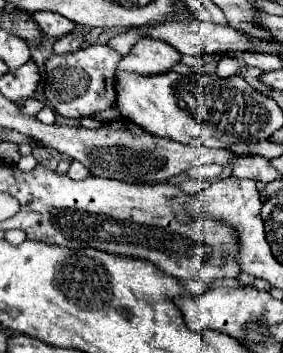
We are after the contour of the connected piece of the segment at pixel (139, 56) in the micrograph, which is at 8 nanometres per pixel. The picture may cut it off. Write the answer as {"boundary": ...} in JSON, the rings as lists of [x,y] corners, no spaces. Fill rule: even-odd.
{"boundary":[[[141,38],[133,50],[117,64],[117,68],[137,76],[155,76],[169,72],[179,62],[179,58],[181,54],[175,48],[169,48],[169,44]]]}

